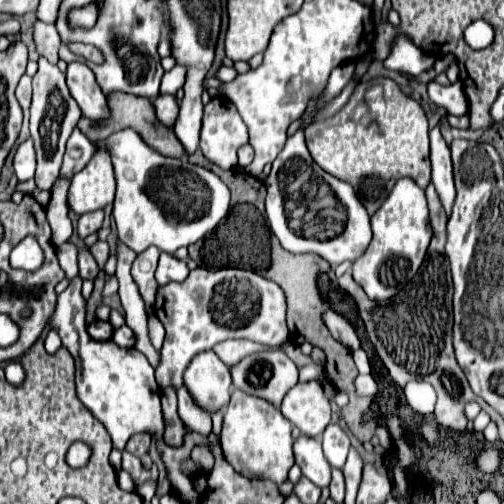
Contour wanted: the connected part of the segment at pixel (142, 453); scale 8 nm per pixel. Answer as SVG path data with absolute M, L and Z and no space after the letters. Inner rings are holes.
M136 434L136 436L132 436L132 438L128 440L128 444L126 444L126 450L128 450L130 454L138 456L138 458L144 462L144 466L150 464L148 448L150 448L150 436L148 436L148 434Z

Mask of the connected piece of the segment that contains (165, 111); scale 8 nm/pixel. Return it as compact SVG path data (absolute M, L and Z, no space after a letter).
M168 94L158 96L154 100L154 108L156 108L158 120L162 124L166 124L166 126L172 126L176 122L176 118L178 118L178 112L180 112L180 106L178 106L176 96L168 96Z

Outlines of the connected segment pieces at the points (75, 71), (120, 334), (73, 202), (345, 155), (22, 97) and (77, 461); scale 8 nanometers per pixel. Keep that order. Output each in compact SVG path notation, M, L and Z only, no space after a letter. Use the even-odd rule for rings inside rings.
M70 62L68 72L66 72L66 82L68 82L72 98L76 100L78 108L82 110L82 116L86 116L88 120L94 120L94 122L106 120L106 116L110 116L108 98L98 88L96 76L86 64Z
M126 326L116 328L114 336L112 336L112 342L116 342L122 348L132 348L134 346L134 332L130 332L130 328L126 328Z
M96 152L92 160L76 174L68 192L68 206L78 214L106 208L114 202L114 166L108 152Z
M390 78L361 81L336 116L306 128L306 144L322 170L352 184L370 216L384 204L400 178L412 178L420 188L432 180L426 114Z
M24 74L24 76L20 78L20 82L18 82L18 88L16 88L16 98L18 98L18 102L20 102L22 110L24 110L26 120L28 120L28 108L30 108L30 98L32 98L30 82L32 82L32 78L30 78L28 74Z
M75 442L70 446L68 450L68 456L66 456L66 462L72 466L72 468L80 468L88 462L88 456L90 456L90 448L83 442Z

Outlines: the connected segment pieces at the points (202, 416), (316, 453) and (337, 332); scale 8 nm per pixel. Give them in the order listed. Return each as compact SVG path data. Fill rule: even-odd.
M186 386L178 388L176 392L178 392L178 414L180 414L182 422L200 434L210 432L212 430L210 414L206 414L206 410L202 410L202 408L194 406L194 398L190 396L190 392L186 392Z
M300 434L294 440L294 456L296 464L302 468L302 474L306 478L310 478L320 488L330 484L330 464L324 458L320 438L310 438Z
M328 308L328 310L324 312L324 322L326 322L330 334L332 334L340 344L344 344L348 350L354 352L354 350L360 348L360 340L358 340L358 336L356 336L352 324L350 324L344 316L340 316L340 314L336 314L334 310Z

